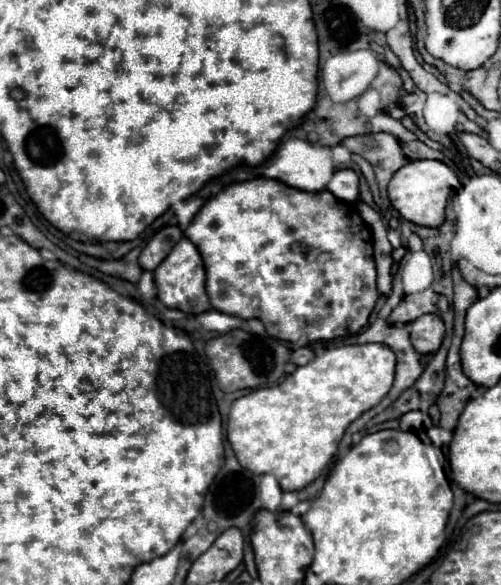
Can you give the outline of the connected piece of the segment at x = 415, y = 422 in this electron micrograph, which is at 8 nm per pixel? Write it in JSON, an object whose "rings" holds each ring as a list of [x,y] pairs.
{"rings":[[[410,411],[404,417],[400,417],[400,429],[416,433],[420,440],[426,444],[431,442],[427,431],[432,426],[433,422],[430,415],[424,411]]]}

